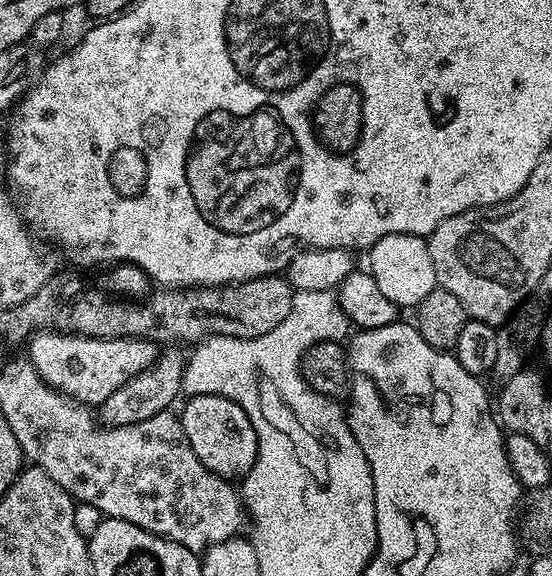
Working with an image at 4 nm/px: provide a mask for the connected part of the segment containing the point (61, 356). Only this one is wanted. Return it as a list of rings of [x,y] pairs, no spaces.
[[[37,331],[28,343],[26,356],[40,378],[89,407],[101,406],[132,376],[151,368],[158,356],[157,342],[142,337],[82,337],[71,331]]]

